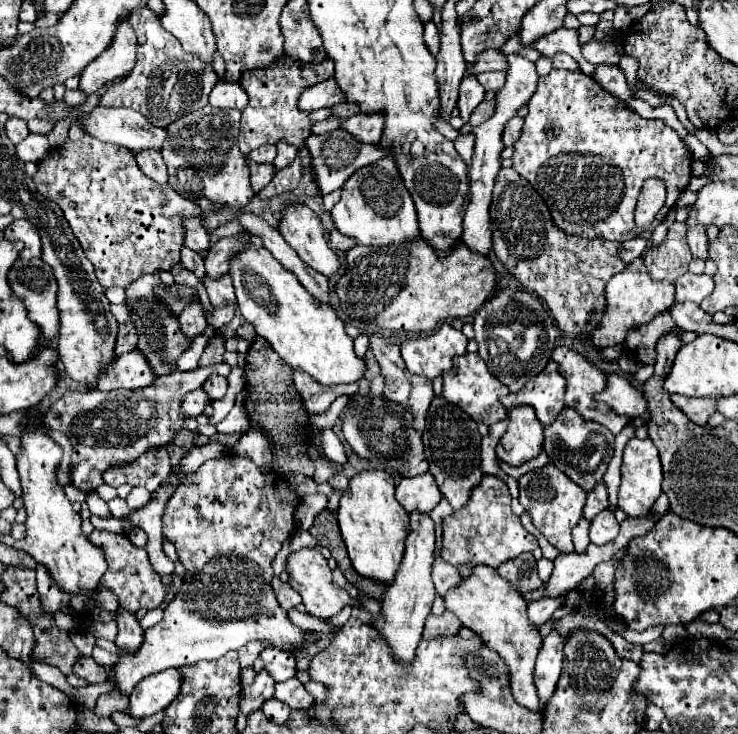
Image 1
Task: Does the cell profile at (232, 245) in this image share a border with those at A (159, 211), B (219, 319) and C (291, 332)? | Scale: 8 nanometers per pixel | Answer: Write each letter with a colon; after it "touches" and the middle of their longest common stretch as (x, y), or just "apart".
A: apart
B: apart
C: touches (234, 254)

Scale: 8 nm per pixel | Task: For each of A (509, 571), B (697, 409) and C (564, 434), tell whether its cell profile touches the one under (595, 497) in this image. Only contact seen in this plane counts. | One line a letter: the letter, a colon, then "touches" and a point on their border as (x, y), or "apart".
A: apart
B: apart
C: touches (594, 487)

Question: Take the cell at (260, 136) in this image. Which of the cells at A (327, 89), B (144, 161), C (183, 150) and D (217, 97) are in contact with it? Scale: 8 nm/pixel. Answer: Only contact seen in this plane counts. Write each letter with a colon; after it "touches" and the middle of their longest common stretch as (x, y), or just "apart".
A: touches (305, 89)
B: apart
C: touches (238, 135)
D: touches (246, 93)

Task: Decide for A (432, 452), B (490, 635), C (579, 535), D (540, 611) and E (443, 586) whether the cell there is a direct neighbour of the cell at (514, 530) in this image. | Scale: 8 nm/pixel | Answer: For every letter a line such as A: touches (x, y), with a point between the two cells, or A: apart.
A: touches (470, 493)
B: touches (476, 566)
C: apart
D: apart
E: touches (451, 564)

